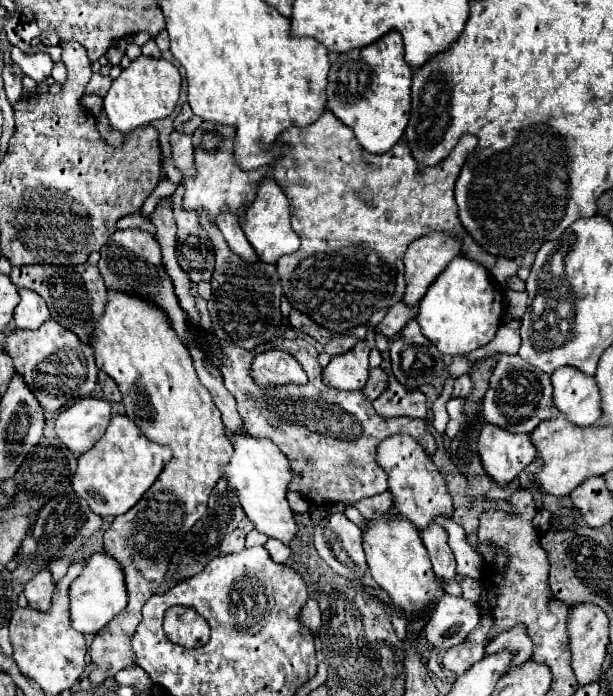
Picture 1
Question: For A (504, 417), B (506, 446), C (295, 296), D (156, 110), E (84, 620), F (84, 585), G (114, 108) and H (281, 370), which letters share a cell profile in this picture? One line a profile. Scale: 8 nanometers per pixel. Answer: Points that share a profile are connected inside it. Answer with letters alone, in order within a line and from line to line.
A
B
C
D G
E F
H

